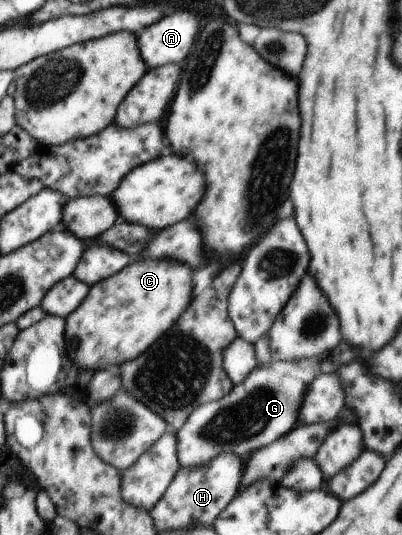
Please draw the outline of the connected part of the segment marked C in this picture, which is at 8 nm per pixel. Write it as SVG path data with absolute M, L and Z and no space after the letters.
M133 260L118 274L90 287L88 296L65 318L65 354L80 371L124 364L156 342L190 304L192 270L172 260Z

